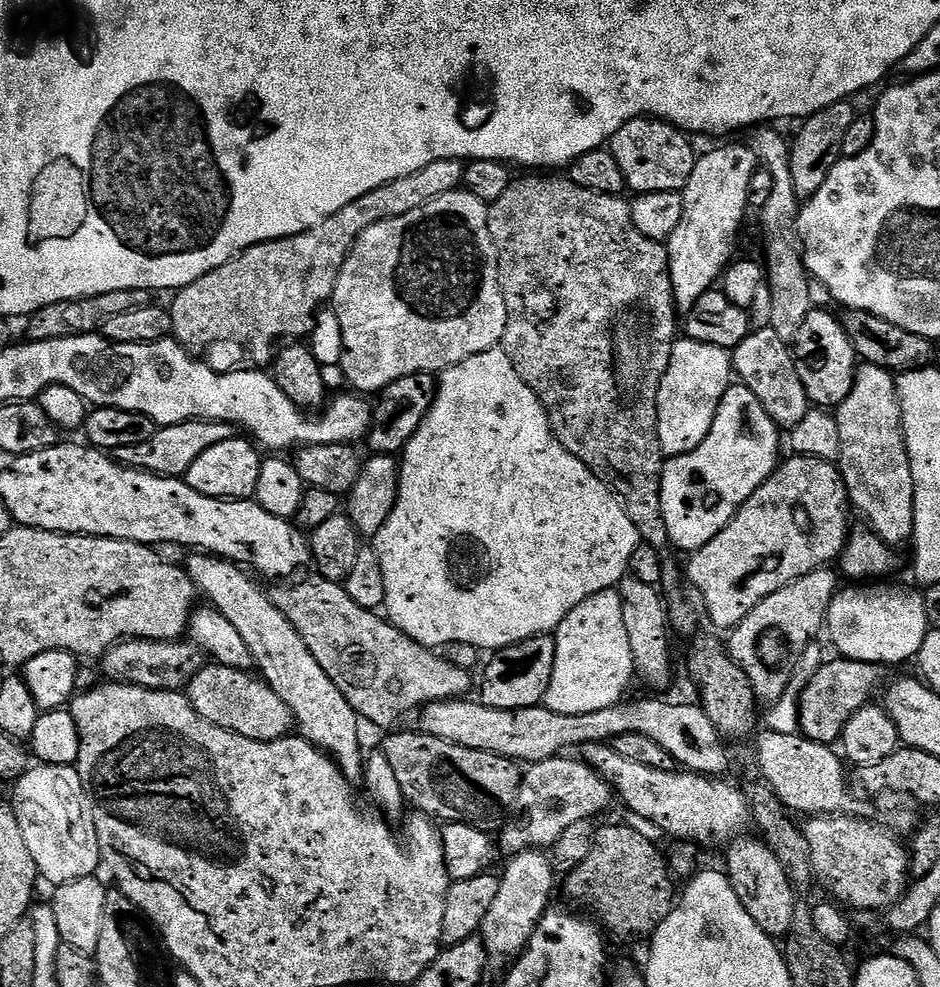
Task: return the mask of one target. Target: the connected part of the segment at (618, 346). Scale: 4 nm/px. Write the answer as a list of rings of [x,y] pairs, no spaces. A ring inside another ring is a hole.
[[[528,174],[525,180],[513,179],[512,185],[488,209],[488,225],[492,241],[496,247],[498,258],[498,278],[502,298],[506,302],[506,330],[503,347],[510,362],[518,370],[522,382],[534,390],[534,394],[548,409],[548,421],[552,434],[574,458],[578,458],[597,476],[603,484],[607,484],[623,504],[630,522],[638,530],[643,543],[664,550],[670,541],[666,530],[666,518],[662,514],[662,498],[660,497],[660,479],[664,473],[666,457],[660,450],[658,438],[658,390],[662,386],[662,378],[666,374],[666,366],[670,366],[670,354],[678,339],[678,309],[676,299],[670,286],[668,273],[668,249],[659,240],[651,240],[643,236],[632,225],[632,205],[623,195],[611,196],[594,190],[586,190],[578,186],[570,178],[560,174]]]

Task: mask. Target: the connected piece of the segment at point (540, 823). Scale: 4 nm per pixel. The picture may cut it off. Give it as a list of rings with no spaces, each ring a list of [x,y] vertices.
[[[557,754],[550,760],[531,765],[521,775],[520,789],[510,813],[511,823],[498,833],[499,851],[501,848],[507,854],[515,854],[525,850],[551,849],[556,840],[574,826],[574,822],[596,818],[614,800],[612,787],[583,759],[564,759],[568,758]]]

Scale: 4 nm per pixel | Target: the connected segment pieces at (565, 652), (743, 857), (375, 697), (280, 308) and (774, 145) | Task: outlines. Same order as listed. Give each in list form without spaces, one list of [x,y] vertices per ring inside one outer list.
[[[607,588],[580,602],[556,628],[554,670],[550,686],[544,695],[543,705],[558,714],[590,714],[597,710],[612,708],[619,703],[626,688],[635,677],[633,655],[626,625],[623,624],[621,596],[617,589]]]
[[[748,834],[741,835],[731,841],[728,848],[728,867],[726,873],[734,892],[746,908],[754,922],[773,938],[784,938],[790,930],[790,922],[794,914],[794,906],[798,901],[786,873],[782,870],[782,863],[768,848],[763,839],[751,840]]]
[[[312,574],[309,580],[304,580],[301,584],[292,583],[296,582],[288,582],[283,586],[273,587],[276,588],[274,590],[271,589],[274,606],[278,606],[282,614],[286,614],[294,630],[298,630],[302,642],[306,642],[310,654],[314,654],[318,666],[322,666],[322,670],[326,670],[326,675],[330,677],[330,682],[334,682],[334,686],[342,690],[346,702],[350,702],[361,721],[368,723],[369,720],[380,728],[388,728],[384,730],[392,730],[399,725],[396,723],[403,716],[423,709],[425,704],[433,704],[439,700],[455,700],[469,695],[468,687],[472,684],[472,676],[468,670],[452,665],[443,655],[437,654],[431,648],[423,648],[402,630],[395,628],[392,621],[379,611],[358,606],[358,602],[354,602],[354,598],[346,594],[343,584],[330,582],[319,574]]]
[[[462,160],[430,162],[430,166],[414,174],[406,174],[406,178],[398,178],[394,182],[378,186],[378,190],[370,190],[370,194],[362,194],[362,198],[350,202],[350,206],[342,206],[338,214],[326,218],[308,232],[287,236],[281,240],[268,240],[264,244],[256,244],[253,248],[246,249],[230,262],[210,270],[210,274],[190,282],[190,286],[179,289],[173,295],[176,297],[173,298],[172,304],[170,303],[172,336],[189,352],[204,352],[203,359],[216,372],[234,372],[243,369],[245,365],[271,365],[272,357],[278,351],[276,340],[300,342],[311,333],[318,313],[332,299],[332,291],[338,282],[342,262],[347,258],[348,251],[354,246],[361,232],[380,220],[389,220],[410,210],[418,210],[418,206],[436,196],[457,191],[464,184],[465,171],[466,164]]]
[[[760,126],[751,133],[750,147],[757,161],[763,167],[768,169],[770,178],[774,180],[774,190],[770,194],[770,202],[766,202],[766,206],[759,209],[760,224],[764,227],[764,256],[762,255],[762,263],[766,273],[766,283],[770,286],[770,328],[774,330],[774,334],[778,334],[778,338],[789,342],[795,341],[798,330],[802,330],[802,322],[806,322],[806,318],[814,310],[812,304],[812,288],[813,281],[808,275],[808,267],[804,265],[804,254],[798,243],[796,232],[796,217],[799,216],[802,207],[801,201],[798,199],[794,190],[794,178],[790,178],[790,144],[780,132],[775,132],[775,127]]]

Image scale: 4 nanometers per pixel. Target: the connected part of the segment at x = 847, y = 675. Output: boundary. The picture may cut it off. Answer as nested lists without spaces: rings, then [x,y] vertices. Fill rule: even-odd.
[[[847,658],[835,659],[829,659],[813,676],[807,677],[803,681],[804,689],[799,689],[798,692],[799,735],[829,746],[835,745],[835,740],[837,743],[843,737],[846,722],[850,722],[850,718],[854,718],[854,714],[858,714],[858,710],[869,707],[873,703],[872,695],[876,691],[879,693],[889,679],[889,669],[885,665]]]

